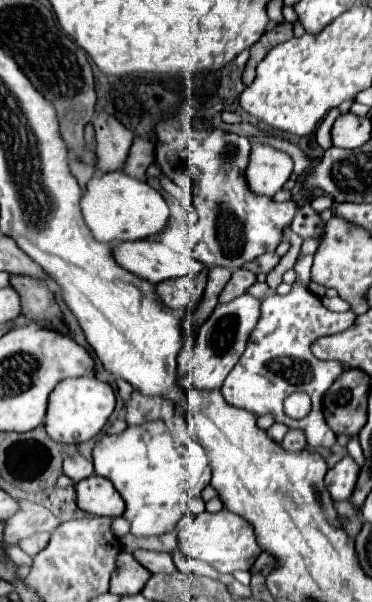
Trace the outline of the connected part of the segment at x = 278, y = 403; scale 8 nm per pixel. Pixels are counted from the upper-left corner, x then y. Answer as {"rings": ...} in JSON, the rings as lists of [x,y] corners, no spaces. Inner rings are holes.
{"rings":[[[301,256],[295,264],[297,280],[293,282],[293,288],[287,296],[271,294],[261,304],[261,320],[257,328],[249,336],[249,344],[235,364],[235,368],[229,372],[227,380],[221,386],[221,394],[229,404],[235,404],[239,408],[251,410],[255,414],[275,414],[277,422],[287,424],[289,428],[303,428],[309,446],[313,448],[331,448],[337,442],[337,434],[331,432],[331,428],[325,422],[323,416],[323,394],[327,388],[337,380],[337,376],[345,370],[345,364],[339,362],[323,362],[317,360],[309,346],[315,338],[343,332],[347,326],[355,322],[355,314],[351,310],[347,312],[331,312],[321,304],[321,298],[307,290],[309,284],[309,272],[311,272],[311,260],[313,256]],[[293,392],[305,392],[311,398],[311,412],[301,418],[289,418],[283,412],[283,400]]]}

